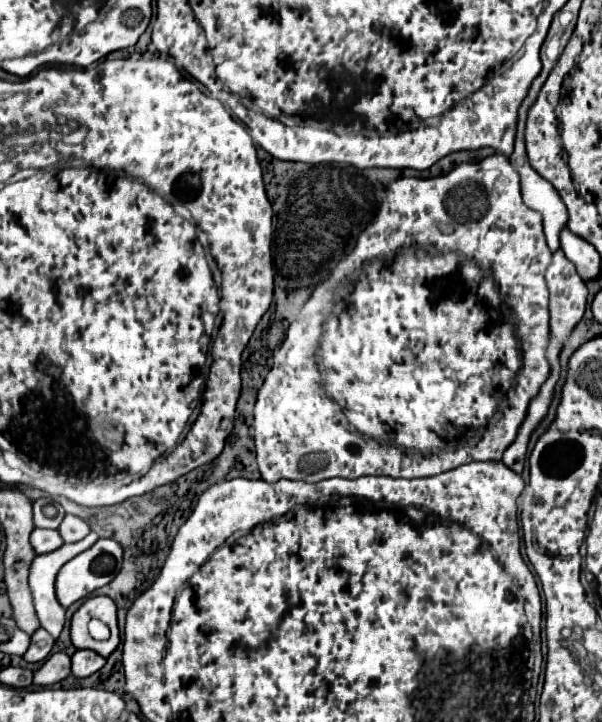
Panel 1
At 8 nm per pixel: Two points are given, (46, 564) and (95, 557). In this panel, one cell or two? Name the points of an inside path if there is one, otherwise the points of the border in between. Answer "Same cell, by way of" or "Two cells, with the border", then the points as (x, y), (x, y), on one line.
Two cells, with the border (67, 608), (63, 607), (57, 599), (56, 576), (65, 563), (74, 559), (83, 551), (90, 549), (100, 538)

